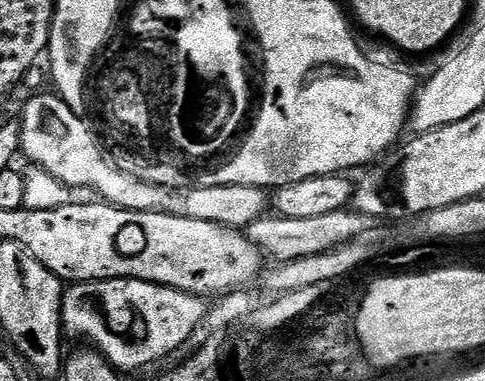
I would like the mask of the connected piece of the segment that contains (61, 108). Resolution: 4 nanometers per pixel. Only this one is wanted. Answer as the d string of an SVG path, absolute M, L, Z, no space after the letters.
M54 92L39 93L31 97L23 105L23 117L18 118L21 127L22 156L31 160L32 166L49 171L55 179L61 179L61 183L71 186L72 190L92 189L100 193L102 200L108 205L115 205L118 209L129 211L149 211L150 213L172 213L178 217L189 219L205 219L205 223L217 223L227 225L230 229L244 230L257 219L261 219L269 209L268 190L258 189L256 185L199 185L196 189L187 189L182 193L179 187L169 185L154 185L148 181L137 179L129 175L124 169L120 169L114 160L105 152L100 140L95 136L95 130L90 124L86 125L72 106Z

